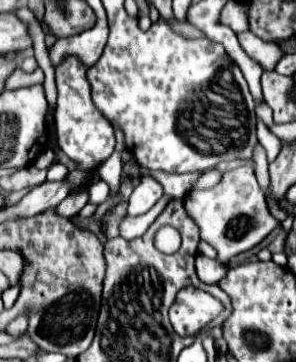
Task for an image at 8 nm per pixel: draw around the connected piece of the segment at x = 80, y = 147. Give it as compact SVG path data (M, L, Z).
M74 56L66 58L56 68L56 86L58 86L58 104L56 104L56 138L58 148L78 162L80 170L96 170L116 146L116 138L108 120L94 108L90 100L90 84L86 84L86 66L82 66Z

